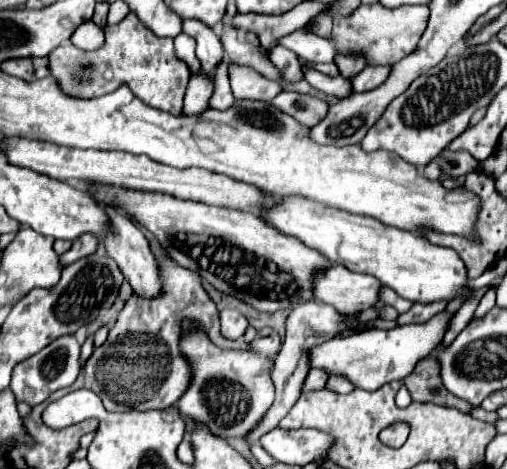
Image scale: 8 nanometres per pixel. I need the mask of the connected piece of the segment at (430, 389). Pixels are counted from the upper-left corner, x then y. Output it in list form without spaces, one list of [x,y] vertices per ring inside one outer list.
[[[433,355],[423,357],[415,365],[413,373],[403,379],[403,383],[407,385],[413,401],[425,401],[425,403],[433,401],[435,405],[453,407],[467,415],[471,415],[471,411],[475,409],[471,403],[465,403],[445,391],[441,379],[437,379],[437,359],[433,359]]]

